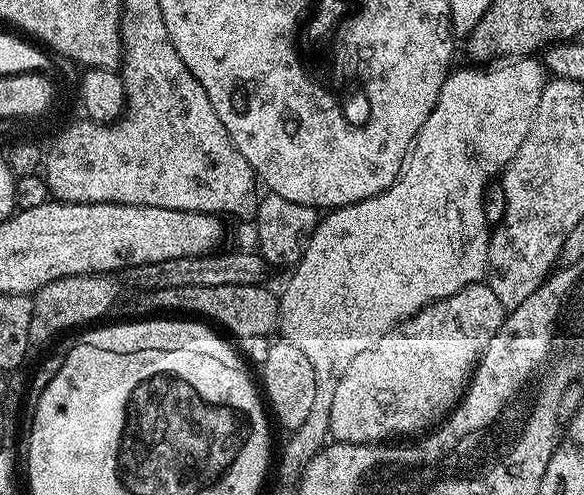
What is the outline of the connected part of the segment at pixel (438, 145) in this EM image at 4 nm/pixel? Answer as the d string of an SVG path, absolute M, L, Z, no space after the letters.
M533 56L499 58L484 64L469 65L473 66L465 66L462 70L454 69L446 76L443 88L435 100L435 106L431 108L427 120L423 120L423 128L419 128L408 154L405 155L405 164L401 168L401 174L398 176L397 181L391 184L391 188L387 188L382 194L376 194L373 198L328 211L318 221L316 230L310 235L303 251L301 251L299 261L292 267L293 275L290 276L285 291L280 291L280 337L286 342L295 344L295 348L299 348L299 352L303 352L303 356L307 356L311 368L315 368L315 401L311 404L311 412L307 415L307 420L303 420L303 424L299 424L299 428L295 428L286 437L289 439L286 440L285 451L281 454L281 474L285 478L300 479L306 462L310 462L326 445L327 439L330 437L331 404L335 400L335 391L339 389L339 380L343 380L347 368L351 368L351 360L355 360L355 356L359 356L359 352L374 346L398 322L403 322L410 315L417 314L418 311L425 306L429 306L432 302L438 302L463 288L474 286L476 282L482 281L489 273L489 236L491 228L483 216L485 187L490 185L491 180L496 179L504 171L506 164L512 160L515 152L519 150L519 144L523 144L523 140L533 123L535 112L539 108L539 96L543 96L547 71L545 66Z

